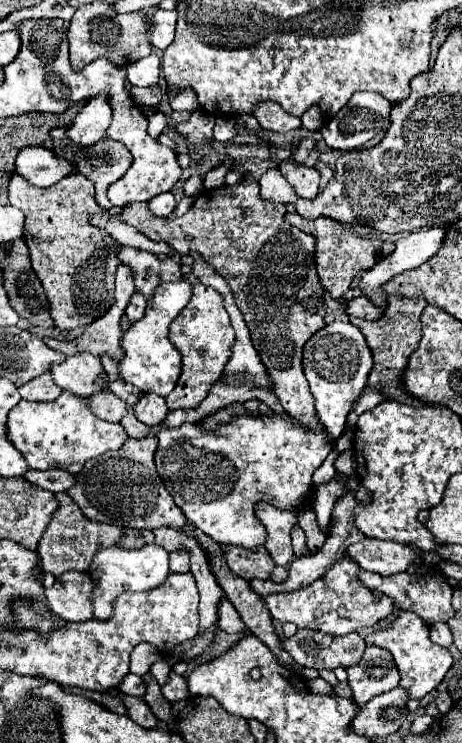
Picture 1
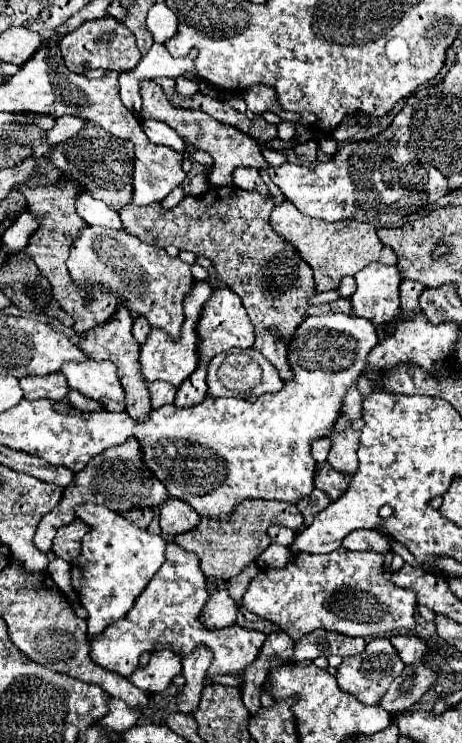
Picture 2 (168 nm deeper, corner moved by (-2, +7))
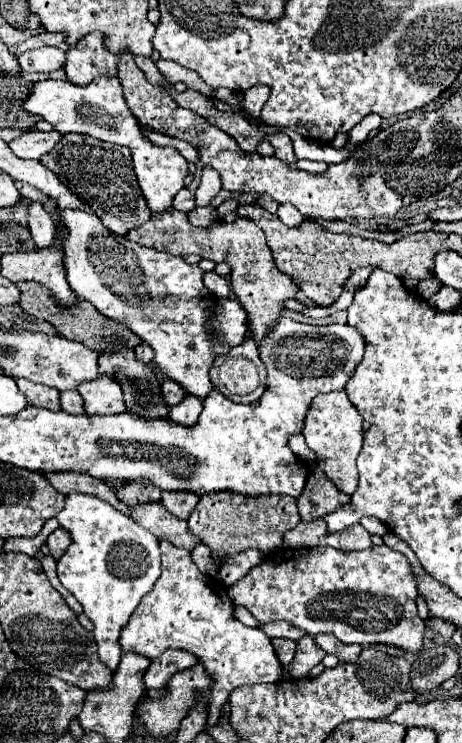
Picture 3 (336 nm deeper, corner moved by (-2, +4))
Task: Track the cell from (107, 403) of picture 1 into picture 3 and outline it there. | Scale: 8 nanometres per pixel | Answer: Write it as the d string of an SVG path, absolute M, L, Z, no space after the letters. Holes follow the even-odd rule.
M77 390L61 392L61 410L69 414L83 414L83 400Z

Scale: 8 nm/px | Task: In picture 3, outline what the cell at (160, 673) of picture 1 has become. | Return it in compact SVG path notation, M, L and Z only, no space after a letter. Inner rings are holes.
M167 650L165 654L161 654L157 660L151 662L149 670L143 676L145 688L167 688L171 676L175 672L181 672L189 666L195 666L197 658L191 656L189 652L181 652L181 650Z

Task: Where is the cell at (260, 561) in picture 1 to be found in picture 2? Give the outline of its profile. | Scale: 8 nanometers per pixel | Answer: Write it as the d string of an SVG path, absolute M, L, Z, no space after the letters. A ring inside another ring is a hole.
M245 499L239 505L235 505L229 519L213 519L213 517L203 515L199 525L195 529L185 531L179 537L175 537L175 543L181 545L183 549L189 549L189 551L199 555L205 575L213 575L215 579L227 581L227 555L229 555L229 549L233 549L233 555L237 555L237 569L243 569L245 565L253 563L271 545L267 529L273 523L297 531L303 525L303 520L301 511L293 503L265 501L265 499Z

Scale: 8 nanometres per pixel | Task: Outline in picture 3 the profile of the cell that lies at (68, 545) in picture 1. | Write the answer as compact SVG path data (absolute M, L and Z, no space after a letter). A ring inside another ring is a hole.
M57 528L47 540L47 546L55 560L59 560L65 554L65 548L69 548L69 544L71 544L71 536L65 532L65 528Z

